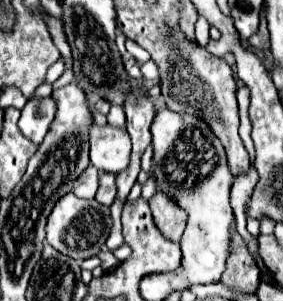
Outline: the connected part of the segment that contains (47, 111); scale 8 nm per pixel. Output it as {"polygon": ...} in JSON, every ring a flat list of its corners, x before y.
{"polygon":[[32,97,22,109,20,131,32,139,36,145,42,143,44,135,50,129,50,123,56,113,56,103,52,97]]}

